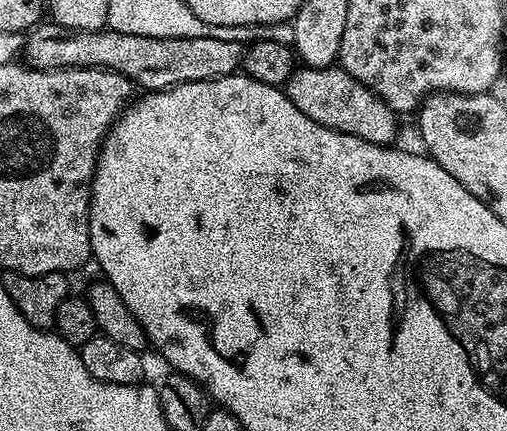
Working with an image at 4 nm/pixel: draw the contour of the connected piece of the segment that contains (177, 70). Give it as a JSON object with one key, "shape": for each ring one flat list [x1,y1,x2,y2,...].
{"shape":[[39,24,25,35,24,57,35,70,69,70,92,66,114,70,146,92,171,90,185,82,223,78,242,65,241,42,212,40,212,36,191,38,149,38,121,34,109,28,70,30,57,24]]}

